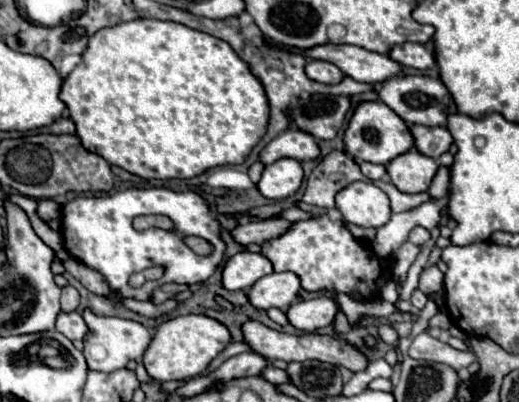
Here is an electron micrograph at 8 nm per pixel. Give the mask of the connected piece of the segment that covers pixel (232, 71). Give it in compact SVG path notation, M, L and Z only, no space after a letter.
M137 18L97 30L83 60L65 78L59 98L67 104L83 146L145 180L193 178L209 168L243 164L267 132L269 106L263 84L221 38L177 22Z

